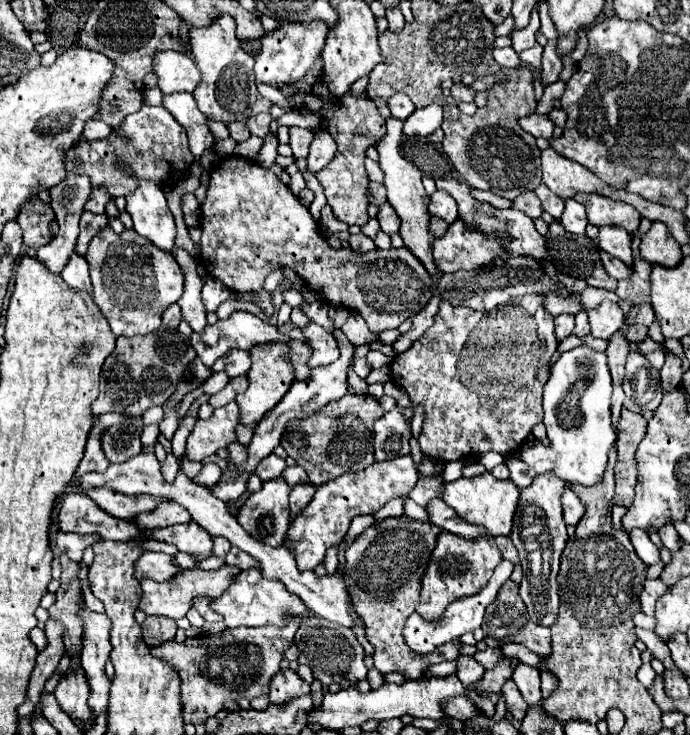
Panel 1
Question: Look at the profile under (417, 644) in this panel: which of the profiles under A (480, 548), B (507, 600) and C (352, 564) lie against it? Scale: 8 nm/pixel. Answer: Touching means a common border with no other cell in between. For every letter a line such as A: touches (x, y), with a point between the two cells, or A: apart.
A: touches (458, 599)
B: touches (492, 603)
C: touches (411, 648)

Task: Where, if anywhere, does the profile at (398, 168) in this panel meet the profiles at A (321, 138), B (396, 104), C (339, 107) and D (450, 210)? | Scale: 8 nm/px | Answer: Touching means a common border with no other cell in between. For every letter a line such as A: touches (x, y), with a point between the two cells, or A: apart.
A: apart
B: touches (398, 119)
C: touches (383, 134)
D: touches (427, 207)

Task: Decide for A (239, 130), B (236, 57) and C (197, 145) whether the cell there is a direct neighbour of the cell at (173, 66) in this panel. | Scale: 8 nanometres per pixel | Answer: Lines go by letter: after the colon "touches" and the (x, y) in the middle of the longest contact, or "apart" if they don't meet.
A: apart
B: touches (200, 74)
C: touches (178, 92)

